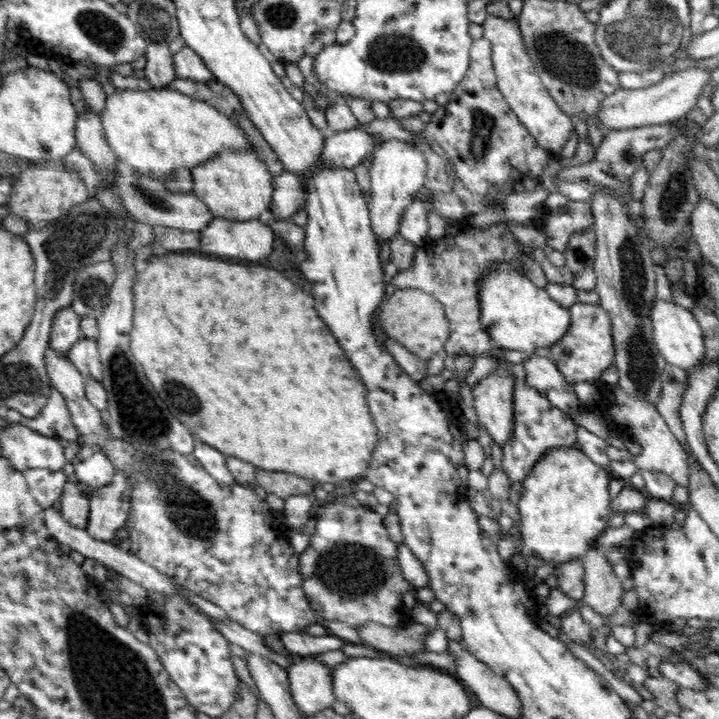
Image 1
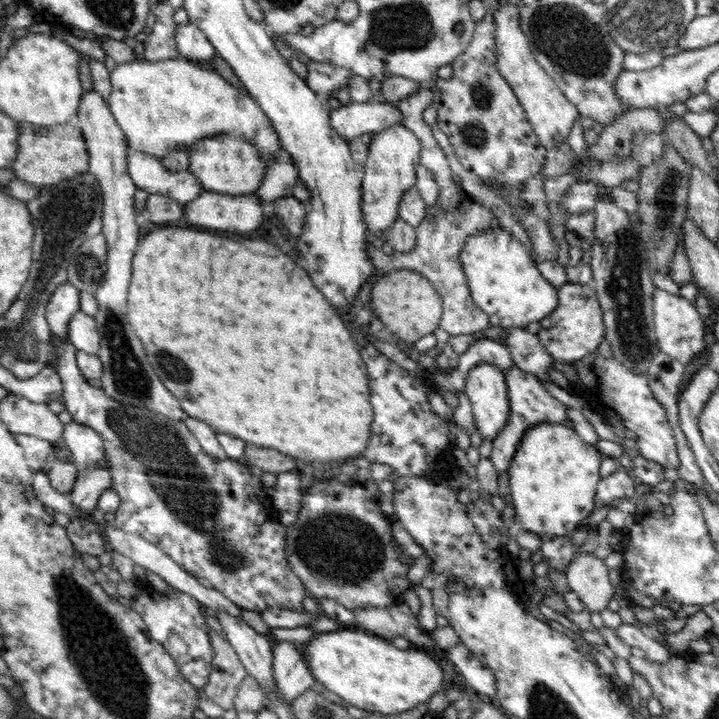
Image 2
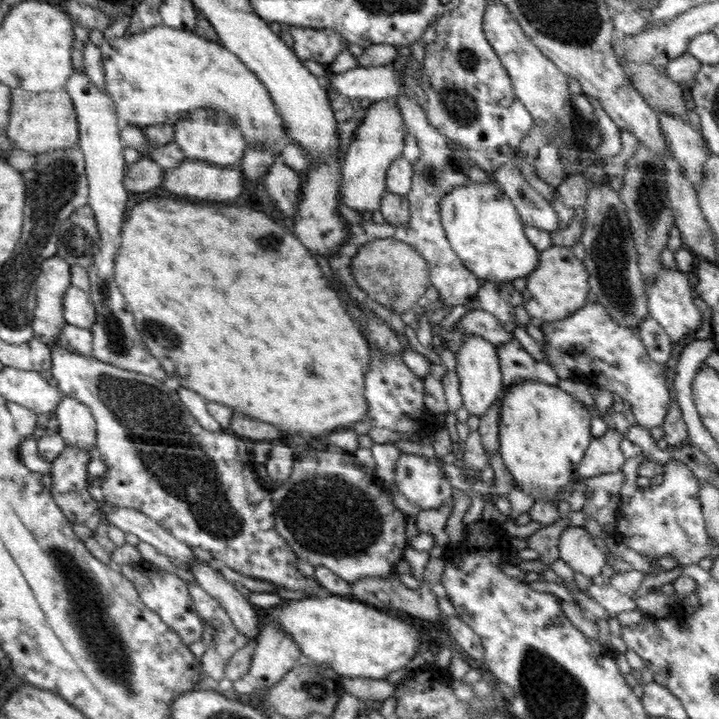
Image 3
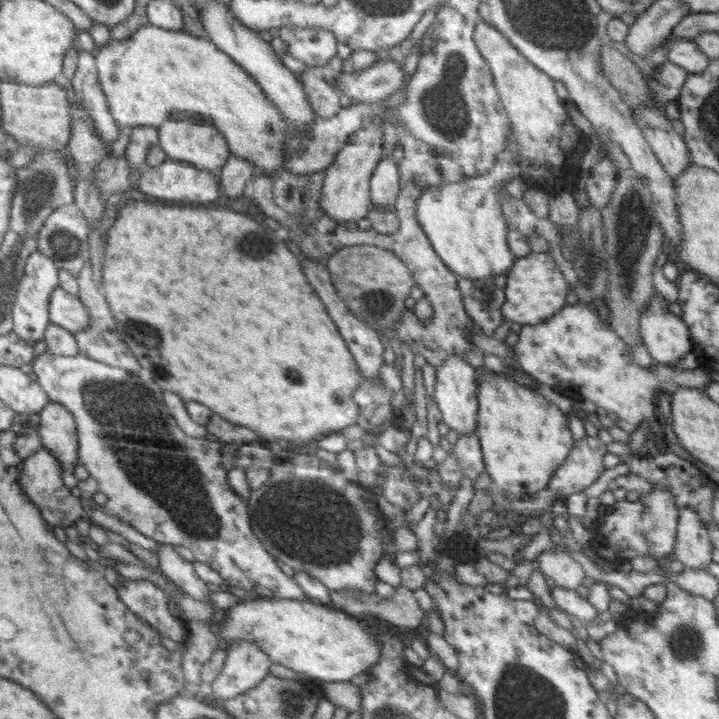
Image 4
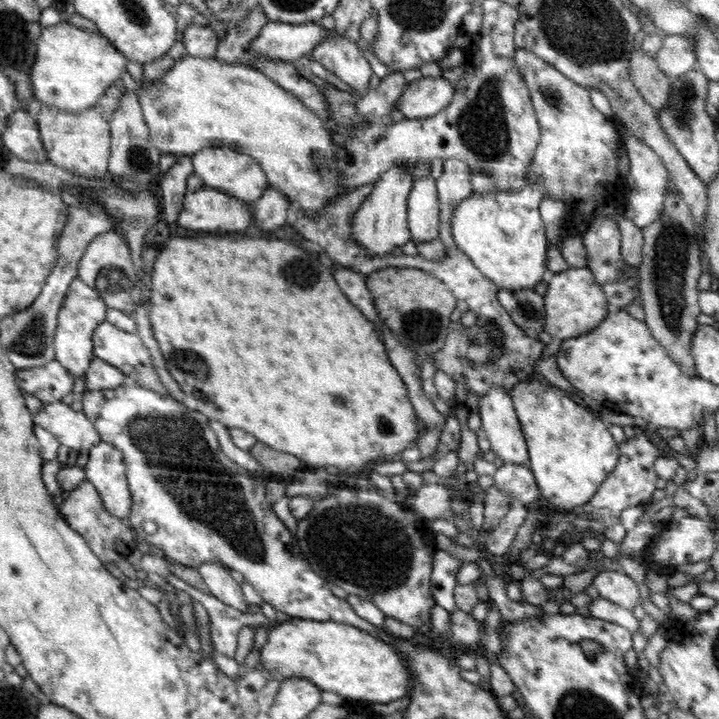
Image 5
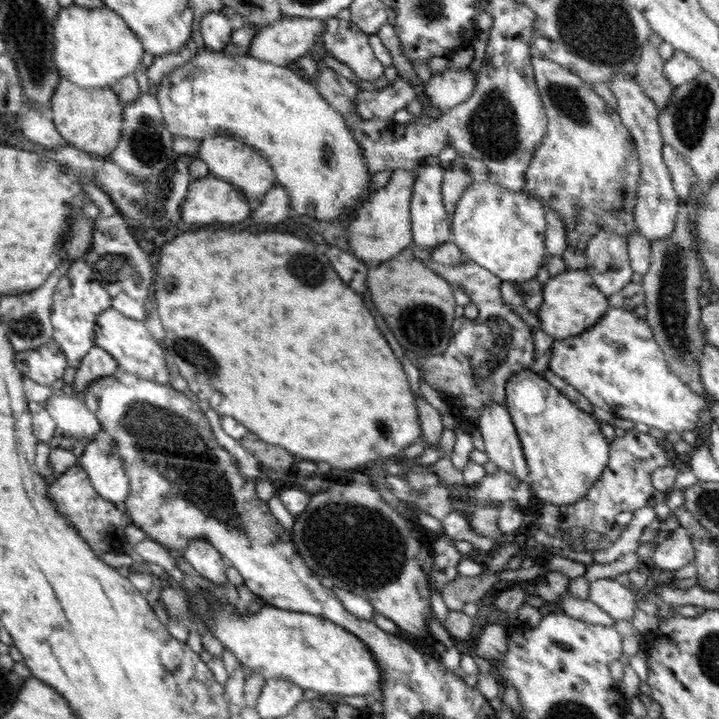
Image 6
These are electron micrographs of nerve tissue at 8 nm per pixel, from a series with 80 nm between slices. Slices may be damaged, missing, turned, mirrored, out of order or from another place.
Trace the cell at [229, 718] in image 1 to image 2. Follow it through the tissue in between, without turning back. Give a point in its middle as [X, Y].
[228, 673]

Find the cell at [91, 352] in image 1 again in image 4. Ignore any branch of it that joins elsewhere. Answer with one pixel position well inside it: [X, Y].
[66, 310]

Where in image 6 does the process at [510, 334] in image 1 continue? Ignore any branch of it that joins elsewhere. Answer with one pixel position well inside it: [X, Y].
[504, 232]

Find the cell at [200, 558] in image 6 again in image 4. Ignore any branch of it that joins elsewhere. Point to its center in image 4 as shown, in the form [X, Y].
[172, 565]

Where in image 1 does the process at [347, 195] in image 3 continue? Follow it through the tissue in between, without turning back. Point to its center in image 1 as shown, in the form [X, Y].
[399, 172]

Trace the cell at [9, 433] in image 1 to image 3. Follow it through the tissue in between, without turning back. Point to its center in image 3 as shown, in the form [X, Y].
[29, 388]

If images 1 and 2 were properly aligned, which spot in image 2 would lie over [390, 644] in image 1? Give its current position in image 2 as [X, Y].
[375, 621]

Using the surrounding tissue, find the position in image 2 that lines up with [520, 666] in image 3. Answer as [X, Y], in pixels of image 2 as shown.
[528, 701]

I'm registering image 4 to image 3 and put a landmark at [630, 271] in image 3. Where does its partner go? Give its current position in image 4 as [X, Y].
[614, 281]

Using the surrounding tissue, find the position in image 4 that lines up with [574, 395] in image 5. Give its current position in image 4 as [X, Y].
[528, 378]

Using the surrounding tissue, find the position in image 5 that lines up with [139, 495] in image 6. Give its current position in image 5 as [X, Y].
[145, 510]

